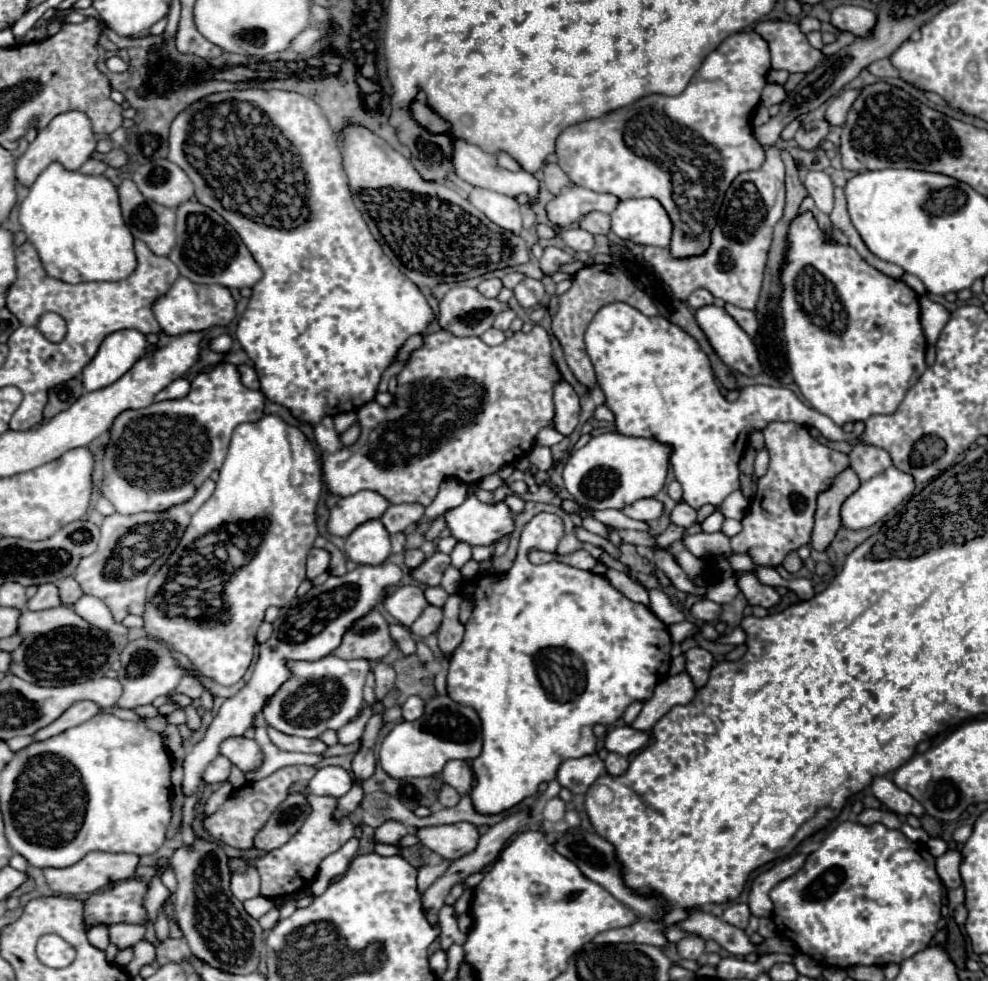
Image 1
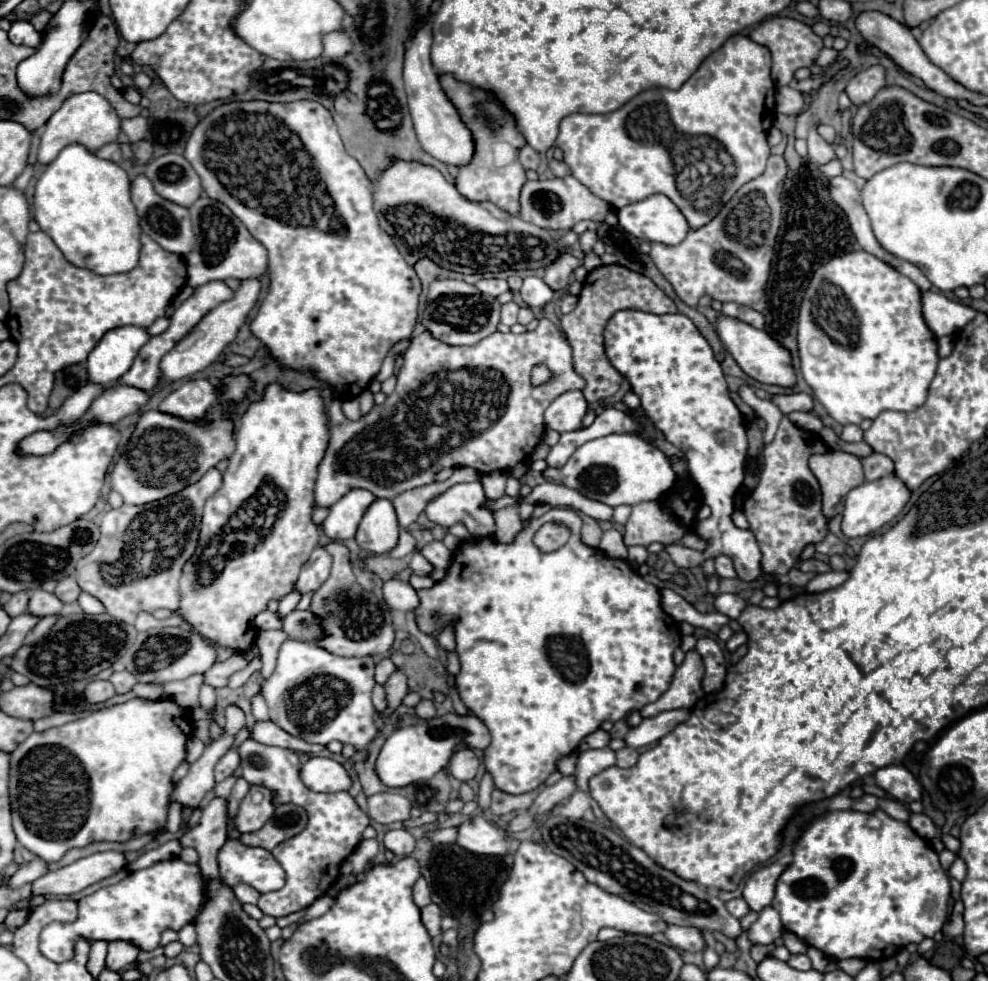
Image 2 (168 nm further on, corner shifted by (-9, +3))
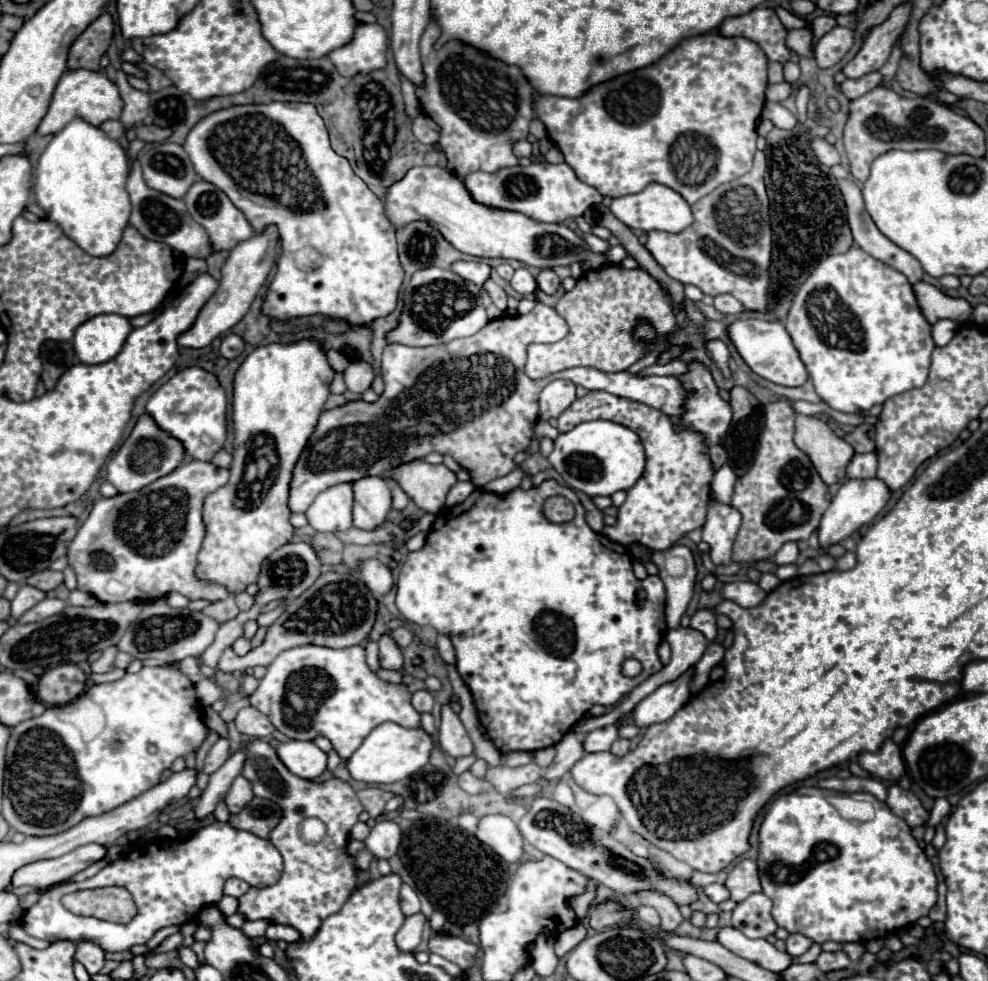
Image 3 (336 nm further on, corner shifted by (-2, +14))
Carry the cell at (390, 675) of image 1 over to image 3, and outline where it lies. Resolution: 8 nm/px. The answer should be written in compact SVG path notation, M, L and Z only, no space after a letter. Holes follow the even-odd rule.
M368 641L366 643L366 663L370 665L372 671L380 669L380 661L378 661L378 643L376 641Z

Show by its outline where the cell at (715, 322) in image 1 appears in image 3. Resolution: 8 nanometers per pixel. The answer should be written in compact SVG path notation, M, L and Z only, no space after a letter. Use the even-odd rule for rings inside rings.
M742 319L742 321L732 323L728 327L728 333L730 333L730 339L734 341L738 353L742 355L742 359L760 377L764 377L776 385L784 385L784 387L802 387L808 381L808 371L806 371L804 363L800 361L800 355L792 343L792 337L782 323L762 321L762 319Z

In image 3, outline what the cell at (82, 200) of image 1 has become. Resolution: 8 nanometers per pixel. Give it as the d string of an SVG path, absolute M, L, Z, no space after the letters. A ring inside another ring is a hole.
M80 117L53 136L47 141L33 134L26 142L36 201L48 213L48 219L58 223L86 253L106 257L116 249L130 217L130 197L124 189L128 177L126 151L100 127L88 125Z

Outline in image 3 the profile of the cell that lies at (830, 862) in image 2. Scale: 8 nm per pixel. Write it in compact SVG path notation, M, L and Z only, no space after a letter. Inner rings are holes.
M798 787L796 791L788 793L788 795L780 795L768 809L762 825L760 825L760 831L758 831L758 859L756 859L756 865L758 865L758 877L760 877L760 883L762 883L762 891L764 895L768 895L772 899L772 917L774 921L778 923L778 927L786 929L788 933L802 933L806 937L810 937L814 943L822 945L826 941L840 941L840 943L846 943L846 941L858 941L858 943L866 943L870 939L876 939L876 937L886 937L890 935L894 929L902 929L902 927L908 927L912 925L914 921L918 921L920 917L928 915L930 907L936 903L936 875L934 875L934 869L932 869L932 863L926 859L924 851L918 847L916 839L912 837L910 833L910 827L906 825L904 819L896 817L886 803L882 801L876 801L876 797L872 797L870 793L860 793L860 799L864 801L870 801L876 809L876 817L872 821L850 821L850 819L844 819L830 803L828 803L828 793L826 789L818 789L818 787Z

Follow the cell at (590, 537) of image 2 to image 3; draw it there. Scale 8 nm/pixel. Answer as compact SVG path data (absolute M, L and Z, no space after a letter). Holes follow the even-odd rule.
M578 493L578 497L580 497L580 501L582 501L584 509L586 509L586 521L588 521L588 525L596 533L600 533L604 529L604 513L592 503L592 499L586 493Z

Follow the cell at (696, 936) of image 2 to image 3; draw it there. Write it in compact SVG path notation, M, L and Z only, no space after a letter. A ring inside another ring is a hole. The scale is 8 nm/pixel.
M638 893L636 897L642 905L654 907L658 911L664 931L676 931L676 927L682 923L678 905L670 897L664 897L664 893Z

